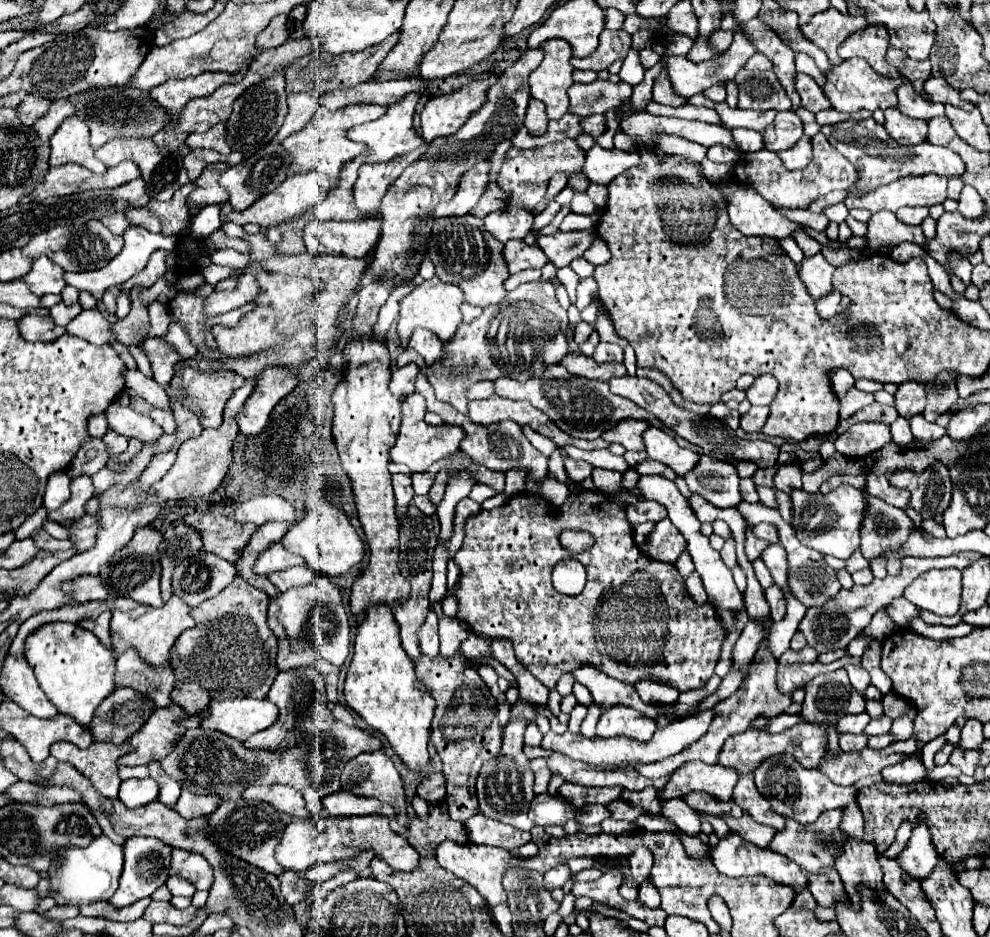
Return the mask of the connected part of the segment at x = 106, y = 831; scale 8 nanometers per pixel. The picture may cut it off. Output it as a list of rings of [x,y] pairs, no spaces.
[[[91,811],[93,813],[93,817],[101,823],[101,829],[103,829],[103,835],[107,835],[111,841],[115,841],[115,843],[119,843],[119,845],[123,845],[127,839],[125,837],[121,837],[121,835],[117,835],[115,831],[113,831],[113,827],[111,827],[111,823],[109,823],[109,819],[105,817],[105,815],[101,815],[103,811]]]

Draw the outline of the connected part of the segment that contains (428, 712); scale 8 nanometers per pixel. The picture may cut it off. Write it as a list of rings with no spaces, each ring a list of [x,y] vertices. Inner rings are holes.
[[[371,607],[361,619],[343,695],[345,703],[361,715],[367,725],[389,741],[407,769],[415,773],[427,769],[431,761],[427,741],[435,703],[431,693],[415,677],[415,663],[405,655],[399,643],[399,627],[395,627],[389,607]]]

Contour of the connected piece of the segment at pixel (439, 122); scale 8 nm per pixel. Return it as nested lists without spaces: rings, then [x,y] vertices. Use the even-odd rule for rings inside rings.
[[[473,85],[429,99],[421,113],[423,139],[429,143],[437,137],[453,135],[483,105],[483,101],[483,93],[475,91]]]

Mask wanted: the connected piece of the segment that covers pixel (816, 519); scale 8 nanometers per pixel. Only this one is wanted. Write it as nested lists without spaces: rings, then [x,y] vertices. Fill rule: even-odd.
[[[843,485],[831,493],[807,493],[803,489],[791,493],[793,499],[793,527],[799,541],[823,555],[847,561],[859,547],[861,525],[865,519],[865,509],[869,507],[867,495],[851,485]]]

